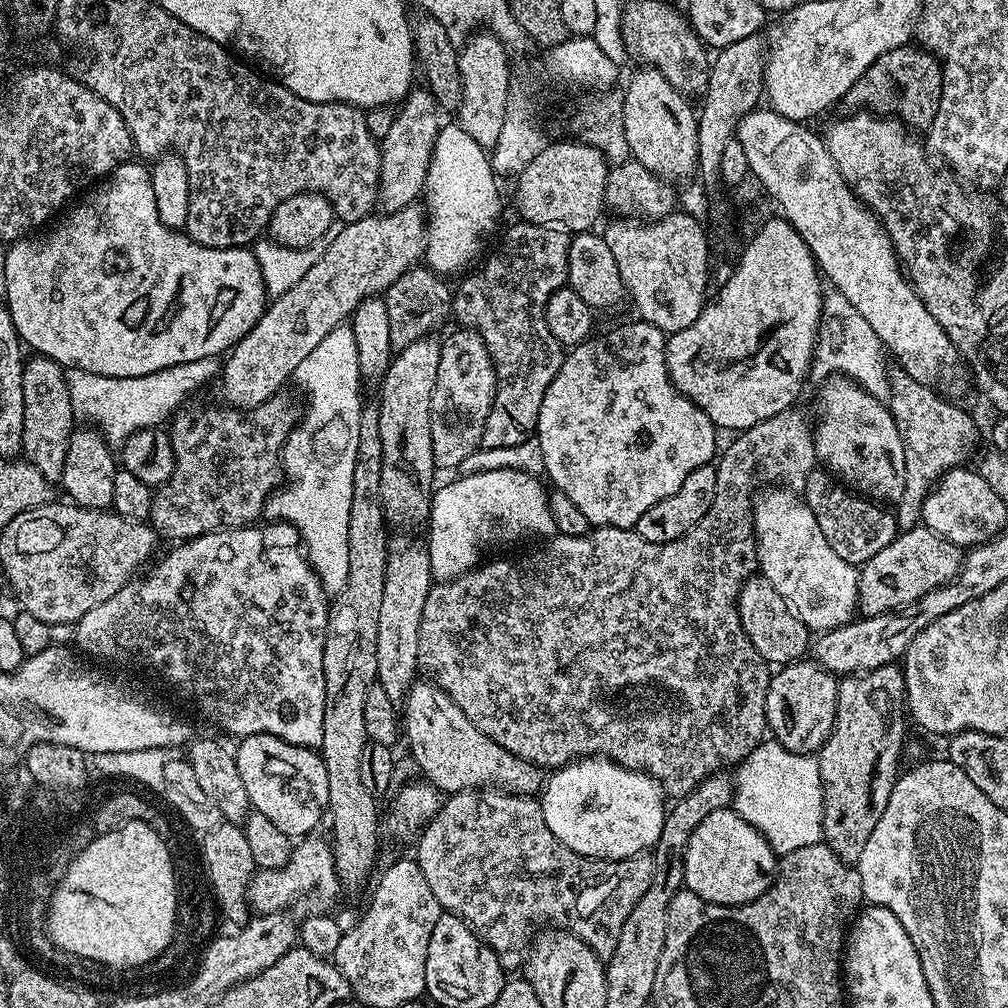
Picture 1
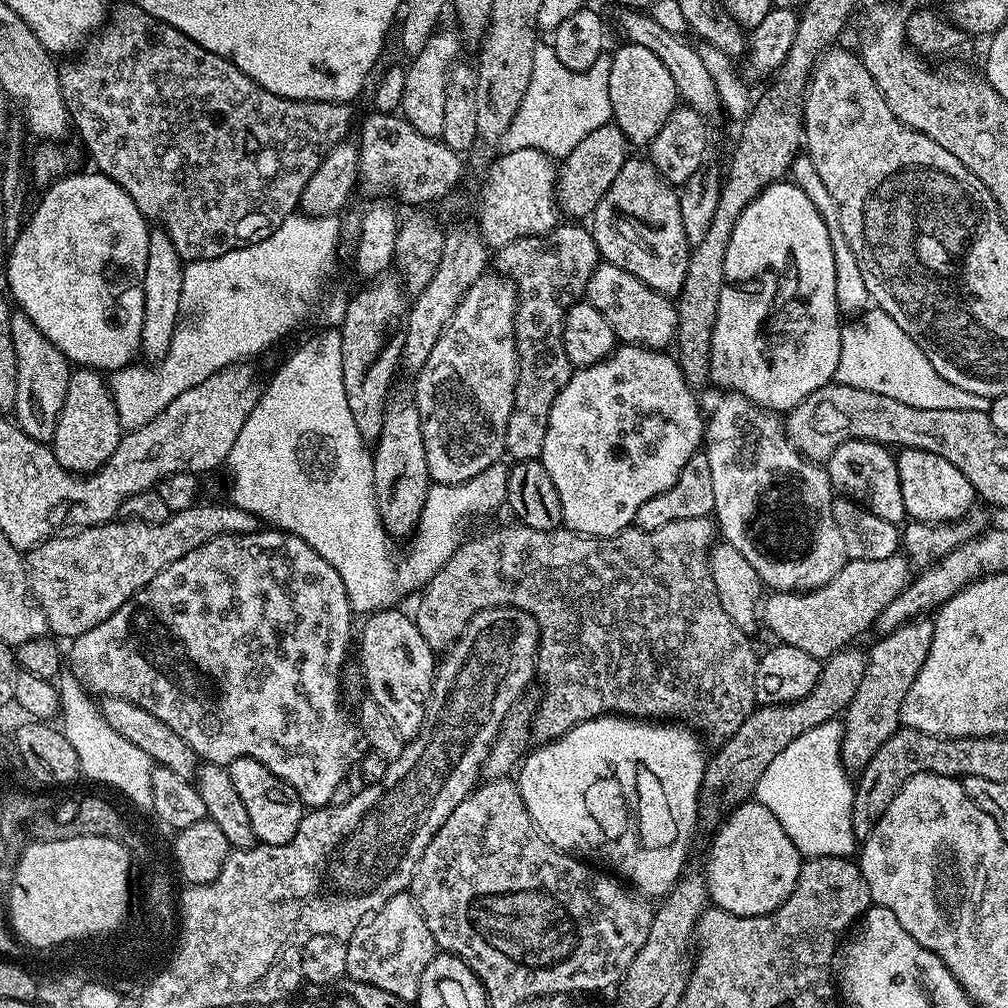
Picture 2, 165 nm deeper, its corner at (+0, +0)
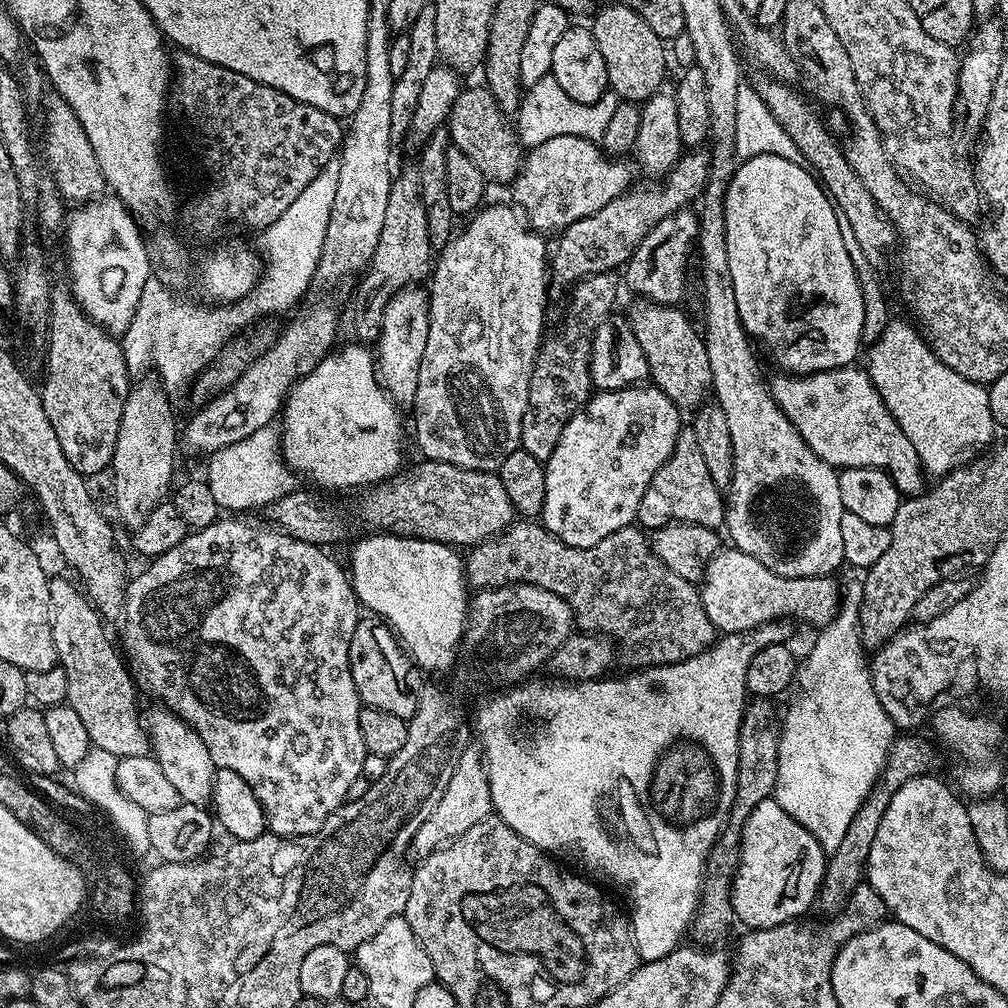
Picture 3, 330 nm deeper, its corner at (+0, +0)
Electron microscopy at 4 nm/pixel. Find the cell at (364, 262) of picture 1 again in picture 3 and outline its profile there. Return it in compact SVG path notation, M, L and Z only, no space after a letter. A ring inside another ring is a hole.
M584 137L550 138L527 153L520 173L510 185L511 203L526 217L529 228L541 234L549 234L548 232L559 234L574 222L578 222L578 218L586 218L602 210L602 206L606 206L614 198L628 191L633 183L632 172L622 161L623 159L607 155L599 143Z

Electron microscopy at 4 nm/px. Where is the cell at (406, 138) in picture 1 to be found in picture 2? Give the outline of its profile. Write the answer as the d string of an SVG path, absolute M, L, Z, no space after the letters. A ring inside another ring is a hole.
M441 27L422 46L422 54L411 57L410 63L406 68L406 90L402 94L403 119L407 120L418 134L423 136L434 136L439 138L442 134L444 112L446 111L446 86L450 83L452 69L456 67L460 56L460 40L462 36L455 27Z

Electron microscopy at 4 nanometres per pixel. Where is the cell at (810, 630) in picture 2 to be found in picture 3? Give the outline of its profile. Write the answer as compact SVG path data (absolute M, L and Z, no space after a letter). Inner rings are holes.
M732 546L729 552L721 550L709 560L698 591L706 618L710 618L712 625L724 634L749 632L785 618L823 626L831 622L842 607L841 585L836 585L832 579L831 575L806 578L779 576L774 574L774 570L762 566L758 558L750 558L750 554L739 552Z

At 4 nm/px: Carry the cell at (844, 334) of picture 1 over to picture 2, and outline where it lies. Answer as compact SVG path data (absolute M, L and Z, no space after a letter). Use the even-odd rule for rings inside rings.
M872 306L860 313L859 316L853 316L841 327L840 330L840 353L838 354L838 370L834 377L835 383L845 384L846 386L858 386L858 390L874 390L874 394L886 394L890 398L898 398L898 402L906 402L906 406L918 406L922 410L978 410L979 412L989 412L992 401L982 394L970 394L970 390L962 390L962 386L954 386L930 366L930 358L886 314L881 308Z

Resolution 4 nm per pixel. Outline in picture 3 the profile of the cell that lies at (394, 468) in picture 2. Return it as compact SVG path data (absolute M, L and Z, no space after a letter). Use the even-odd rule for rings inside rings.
M420 286L403 288L386 306L386 314L382 318L380 339L374 344L374 363L378 379L392 403L397 406L415 405L418 394L418 370L422 366L422 354L426 354L426 334L430 334L430 318L428 317L428 292Z

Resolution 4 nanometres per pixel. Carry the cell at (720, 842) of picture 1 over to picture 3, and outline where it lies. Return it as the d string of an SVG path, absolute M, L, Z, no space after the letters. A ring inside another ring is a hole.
M775 798L758 802L746 818L740 835L740 864L732 878L732 905L737 921L745 929L769 928L796 920L817 899L824 877L823 846Z

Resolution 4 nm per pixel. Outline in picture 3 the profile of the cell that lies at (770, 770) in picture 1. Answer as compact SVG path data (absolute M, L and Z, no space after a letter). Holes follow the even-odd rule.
M863 583L844 584L842 604L831 622L819 629L820 637L812 644L808 657L803 657L798 668L798 688L804 693L792 704L792 709L782 716L782 731L778 746L778 778L774 798L794 822L806 826L814 838L823 846L825 853L838 850L854 814L864 804L865 798L872 793L880 771L886 766L888 748L898 735L896 723L882 710L878 694L872 685L870 664L864 655L866 649L860 639L859 606L864 597Z

